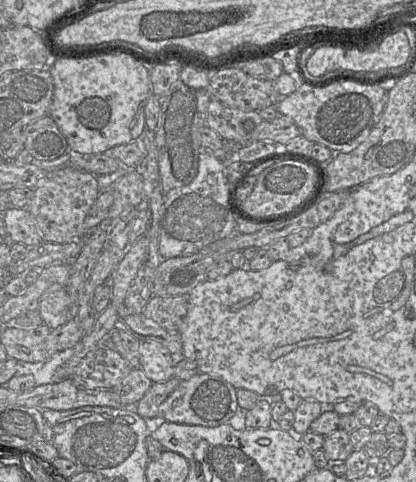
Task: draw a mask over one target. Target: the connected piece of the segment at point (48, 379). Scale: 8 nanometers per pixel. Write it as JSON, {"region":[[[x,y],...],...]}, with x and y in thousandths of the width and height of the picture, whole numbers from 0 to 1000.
{"region":[[[166,722],[130,732],[120,743],[99,751],[43,749],[38,778],[77,778],[87,799],[130,795],[139,784],[139,761],[156,753],[178,734],[178,724]]]}

